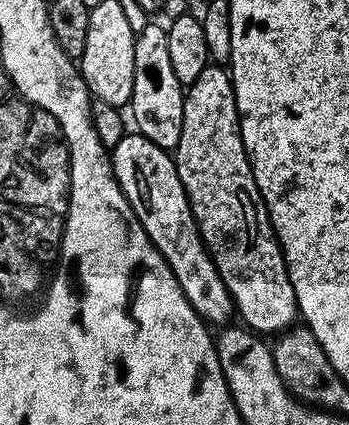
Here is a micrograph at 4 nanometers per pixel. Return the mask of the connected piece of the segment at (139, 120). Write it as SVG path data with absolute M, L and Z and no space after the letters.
M148 23L145 31L135 34L133 51L133 95L129 112L135 120L134 128L145 139L157 143L157 147L173 151L181 139L183 126L183 98L185 87L177 79L169 60L169 39L161 24Z

